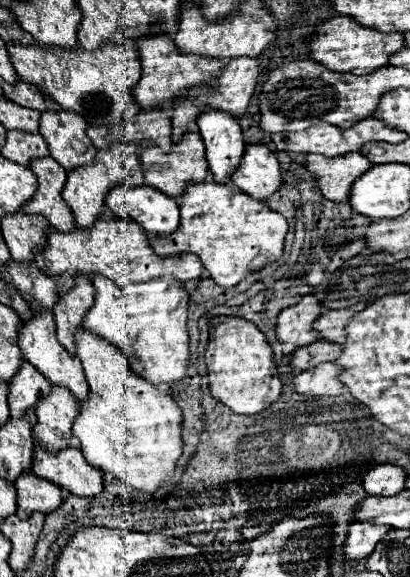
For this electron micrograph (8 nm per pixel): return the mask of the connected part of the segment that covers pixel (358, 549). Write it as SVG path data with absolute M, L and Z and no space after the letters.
M369 521L351 523L351 529L347 533L347 543L345 543L345 555L349 559L369 557L375 543L381 541L387 531L389 529L385 529L385 525L369 525Z

